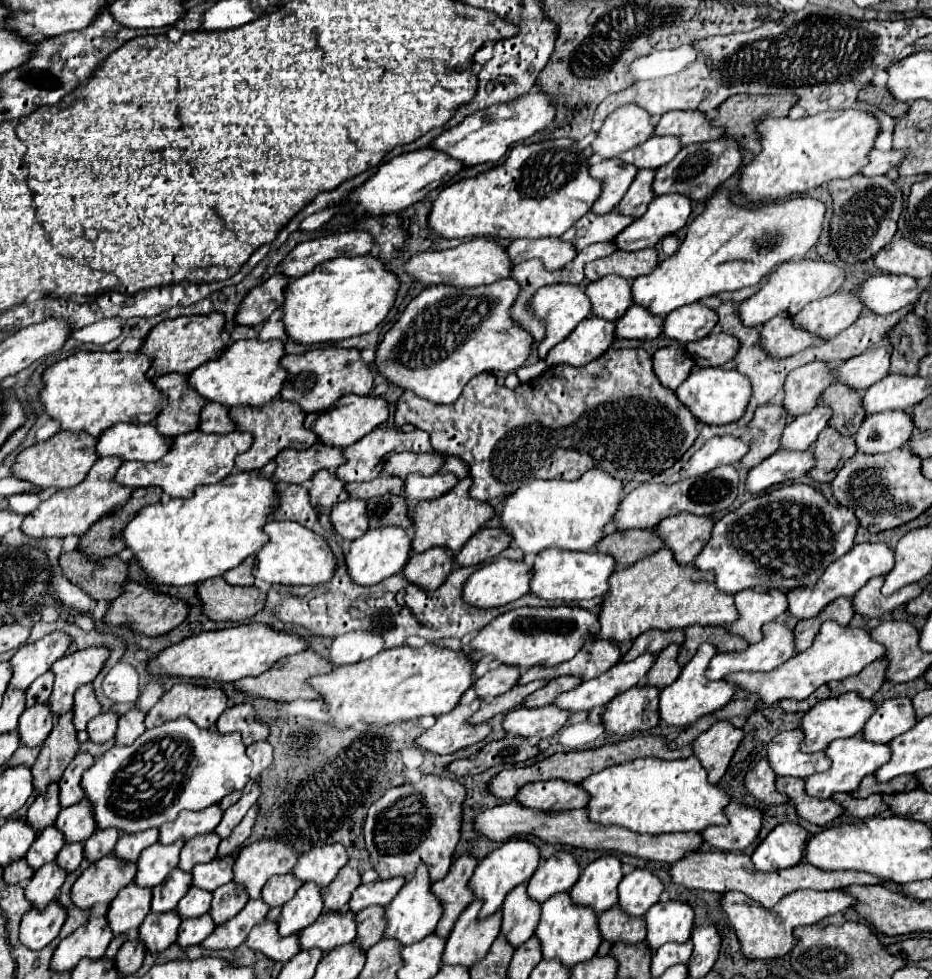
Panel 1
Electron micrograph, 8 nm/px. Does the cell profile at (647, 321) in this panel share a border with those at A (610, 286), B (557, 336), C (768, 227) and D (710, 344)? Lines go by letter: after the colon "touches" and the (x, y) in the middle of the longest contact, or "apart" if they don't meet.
A: touches (625, 312)
B: apart
C: touches (649, 309)
D: apart

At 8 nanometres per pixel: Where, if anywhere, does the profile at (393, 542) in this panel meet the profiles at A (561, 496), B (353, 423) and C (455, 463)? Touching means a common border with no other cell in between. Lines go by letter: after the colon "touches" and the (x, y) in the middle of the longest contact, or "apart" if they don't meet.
A: apart
B: apart
C: apart

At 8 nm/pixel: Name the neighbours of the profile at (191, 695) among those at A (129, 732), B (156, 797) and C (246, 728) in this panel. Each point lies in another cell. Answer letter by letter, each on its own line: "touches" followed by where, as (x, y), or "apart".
A: touches (144, 721)
B: touches (178, 718)
C: touches (220, 715)

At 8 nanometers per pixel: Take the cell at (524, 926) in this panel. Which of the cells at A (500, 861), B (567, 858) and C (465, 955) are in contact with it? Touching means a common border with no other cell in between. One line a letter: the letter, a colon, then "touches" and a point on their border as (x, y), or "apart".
A: touches (510, 891)
B: touches (530, 896)
C: touches (501, 920)

